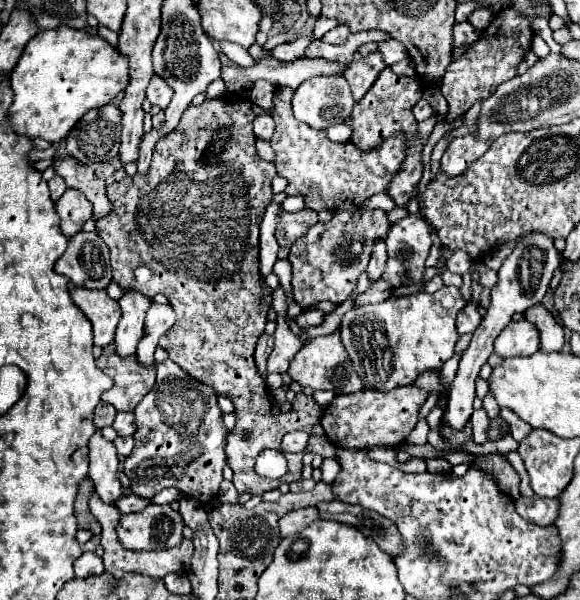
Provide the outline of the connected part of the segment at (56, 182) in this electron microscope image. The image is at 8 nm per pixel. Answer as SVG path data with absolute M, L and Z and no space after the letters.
M55 175L55 177L49 181L49 189L51 189L51 199L57 201L57 199L65 193L67 185L65 185L65 181L63 181L59 175Z

